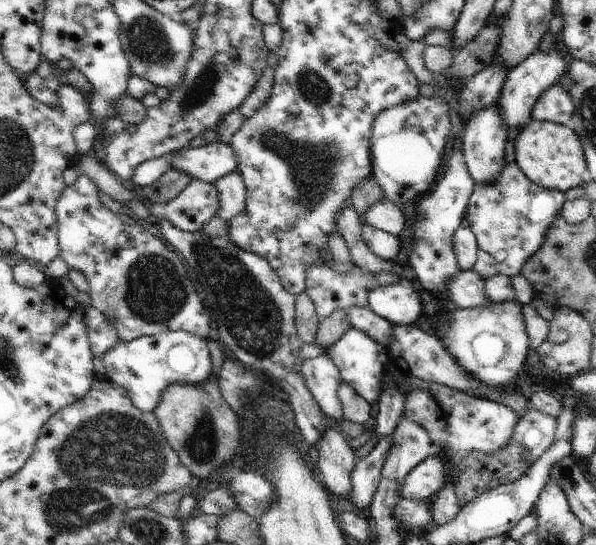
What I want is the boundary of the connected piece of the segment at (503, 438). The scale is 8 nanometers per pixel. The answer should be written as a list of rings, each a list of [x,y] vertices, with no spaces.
[[[407,376],[411,389],[405,396],[403,416],[424,427],[433,449],[445,448],[455,462],[470,451],[497,451],[509,444],[516,423],[520,420],[511,408],[469,395],[449,386]]]

